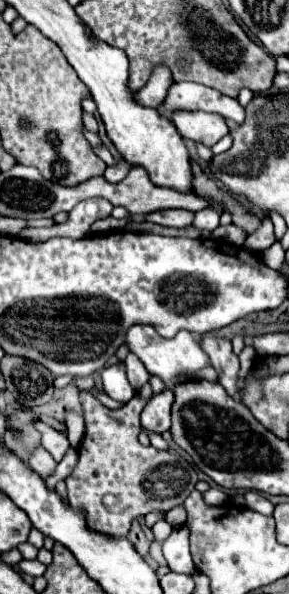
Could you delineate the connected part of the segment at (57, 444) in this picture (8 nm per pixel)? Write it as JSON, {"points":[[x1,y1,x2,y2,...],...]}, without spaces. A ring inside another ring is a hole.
{"points":[[40,419,34,421,32,425,42,433,42,447,44,447,46,451,50,451,56,461,60,461,60,459,66,455,66,449,68,449,68,445,66,445,68,439,66,439,66,435,54,431,50,425,46,425,46,423,40,421]]}

